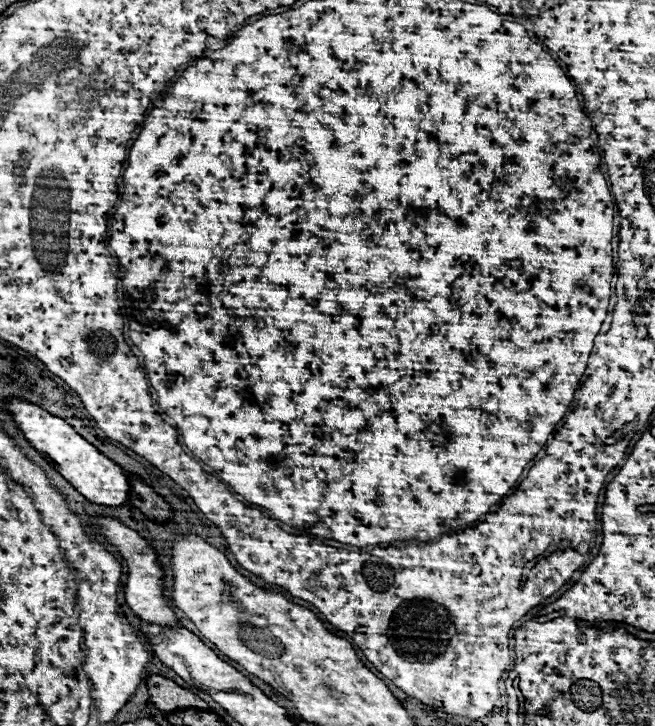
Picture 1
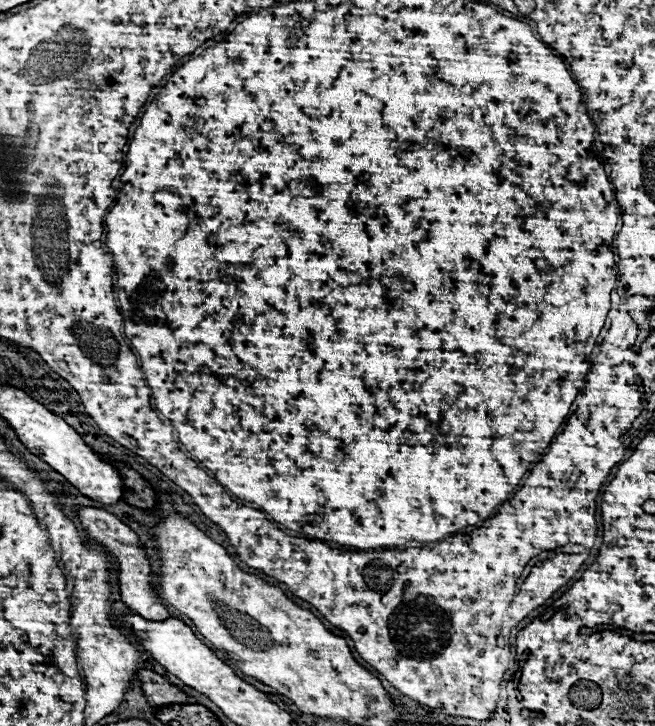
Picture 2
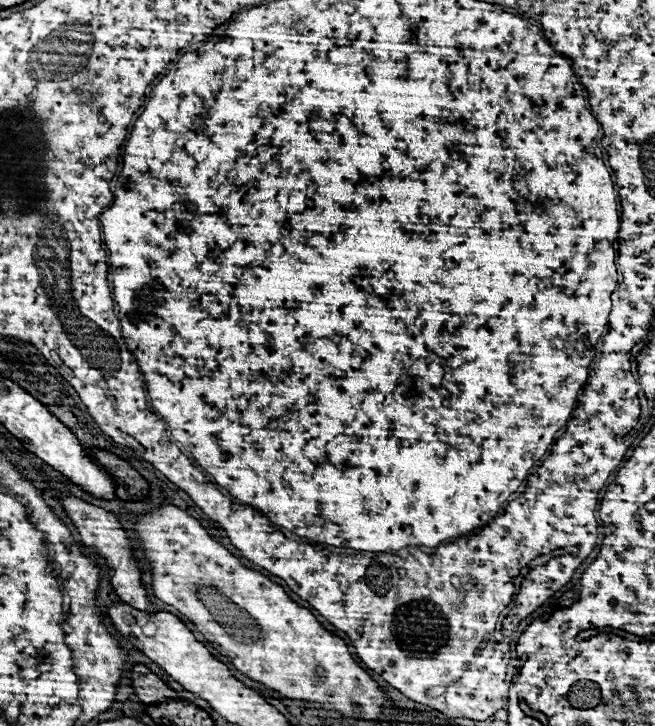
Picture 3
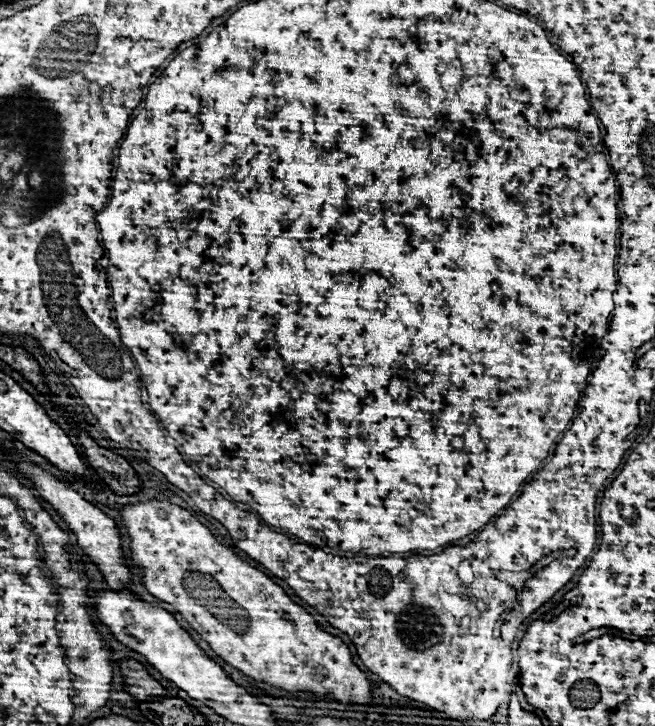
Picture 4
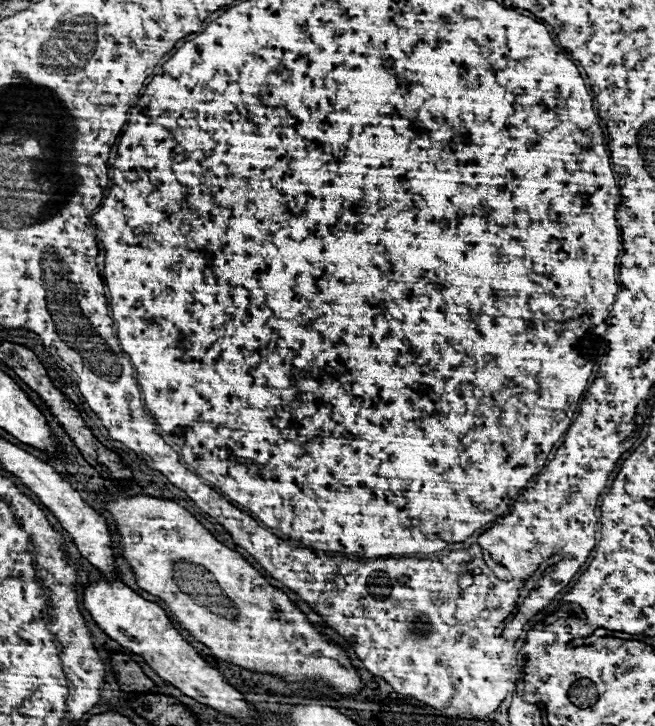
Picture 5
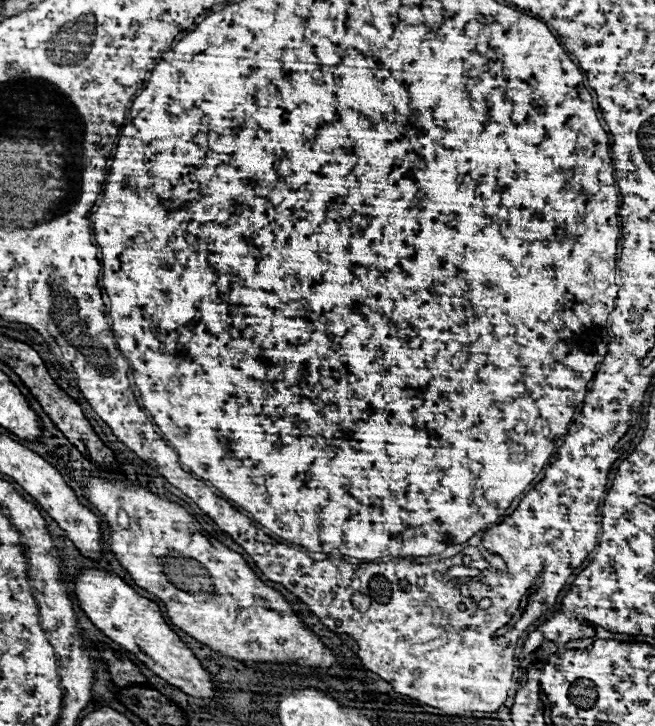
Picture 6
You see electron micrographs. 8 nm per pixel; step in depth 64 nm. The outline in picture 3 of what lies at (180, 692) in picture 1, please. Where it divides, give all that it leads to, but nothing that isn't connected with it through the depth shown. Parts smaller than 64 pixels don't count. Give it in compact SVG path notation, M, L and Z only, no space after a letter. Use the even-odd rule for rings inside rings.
M134 664L130 668L130 680L136 696L144 704L156 704L164 700L176 700L176 692L170 690L156 674L152 674L144 664Z

